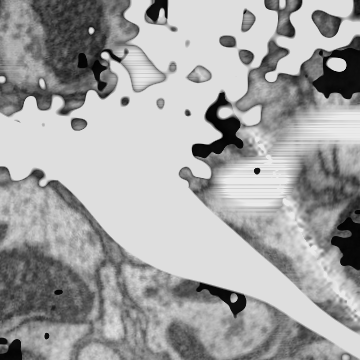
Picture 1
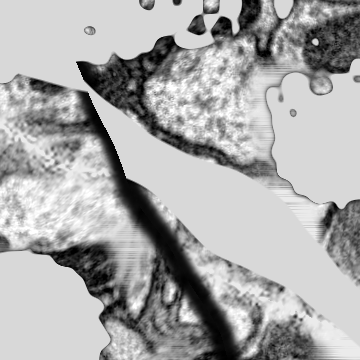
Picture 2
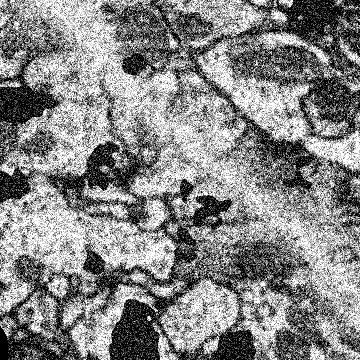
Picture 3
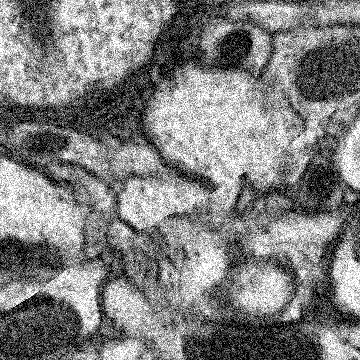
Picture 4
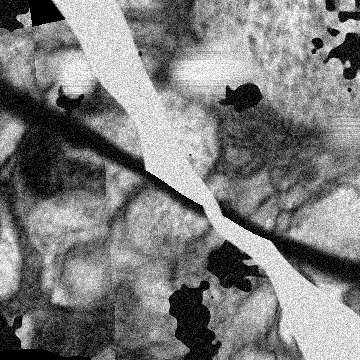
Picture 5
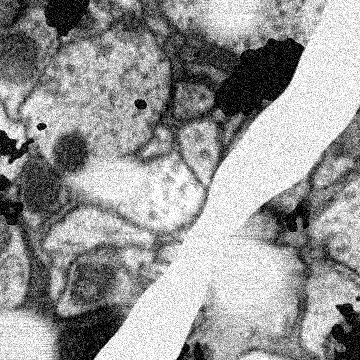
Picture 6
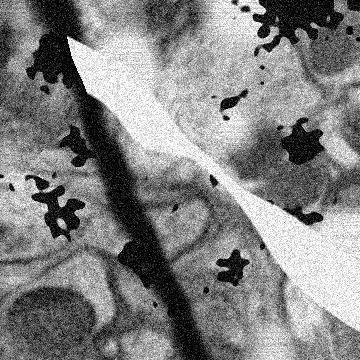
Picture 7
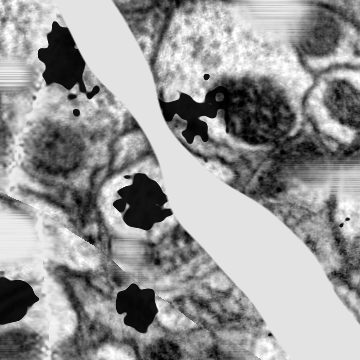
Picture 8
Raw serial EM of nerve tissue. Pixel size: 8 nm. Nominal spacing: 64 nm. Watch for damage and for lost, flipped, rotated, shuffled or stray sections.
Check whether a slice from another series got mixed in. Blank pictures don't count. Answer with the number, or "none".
3

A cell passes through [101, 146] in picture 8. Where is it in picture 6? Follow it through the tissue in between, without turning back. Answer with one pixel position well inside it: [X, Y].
[191, 99]

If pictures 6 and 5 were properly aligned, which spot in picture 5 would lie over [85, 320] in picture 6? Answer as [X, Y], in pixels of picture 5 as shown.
[85, 311]

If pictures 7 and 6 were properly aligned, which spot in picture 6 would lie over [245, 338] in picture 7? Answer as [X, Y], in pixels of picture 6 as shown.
[64, 306]

